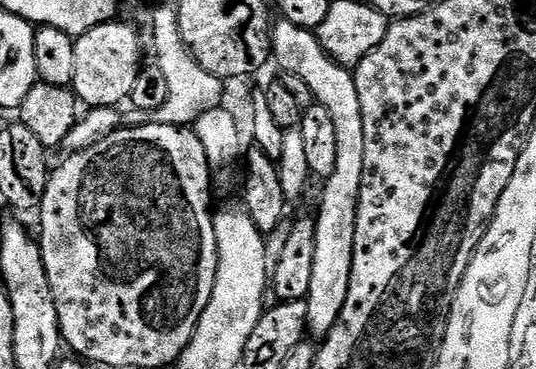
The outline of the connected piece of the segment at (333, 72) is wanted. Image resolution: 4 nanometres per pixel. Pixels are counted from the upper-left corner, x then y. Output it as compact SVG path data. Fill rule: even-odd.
M282 18L274 21L271 29L271 56L283 72L297 74L305 86L313 90L315 103L325 106L333 117L333 130L337 134L337 163L333 174L322 181L319 212L314 213L317 242L313 245L313 275L307 295L305 328L316 338L329 335L341 306L349 294L349 274L353 274L353 238L357 234L357 202L361 194L361 174L365 174L365 121L361 119L361 98L357 98L355 74L350 68L337 63L321 46L312 29L293 26Z

